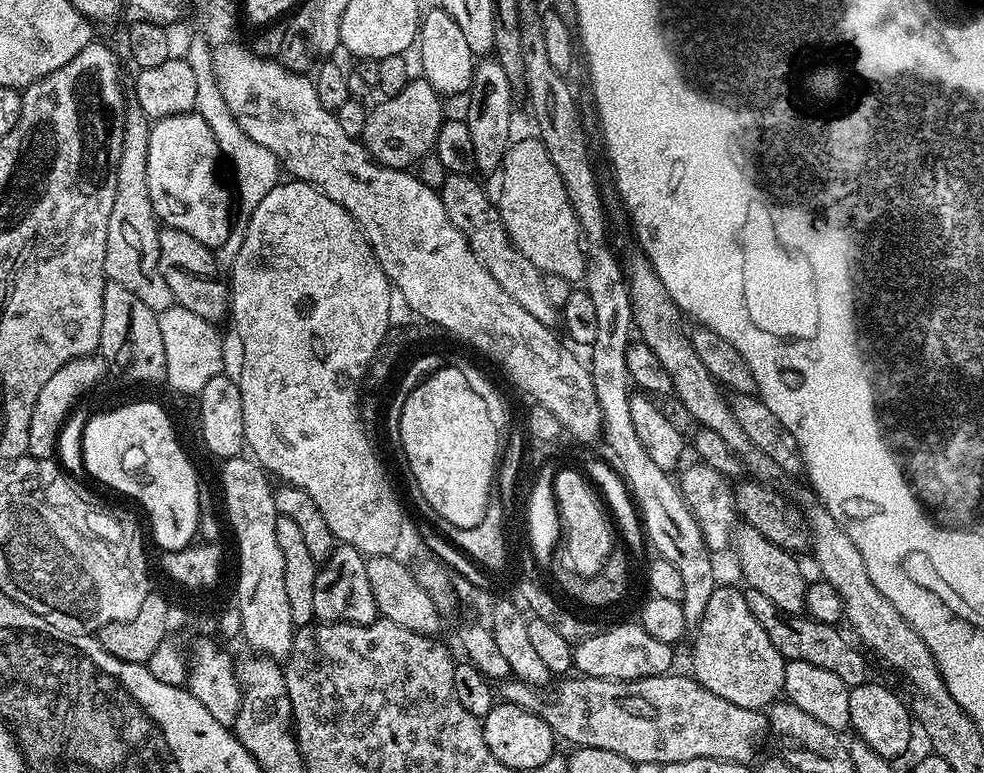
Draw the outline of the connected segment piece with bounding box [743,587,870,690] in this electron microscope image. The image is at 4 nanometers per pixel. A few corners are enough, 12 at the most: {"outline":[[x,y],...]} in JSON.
{"outline":[[745,587],[750,614],[785,661],[822,666],[849,690],[865,653],[837,625],[783,612]]}

